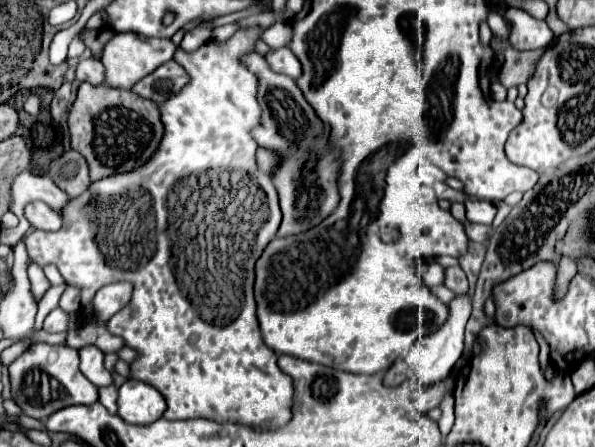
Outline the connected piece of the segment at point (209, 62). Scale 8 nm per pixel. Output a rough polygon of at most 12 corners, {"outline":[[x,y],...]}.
{"outline":[[263,27],[175,61],[149,163],[25,237],[169,421],[277,429],[255,263],[281,223],[251,135]]}

